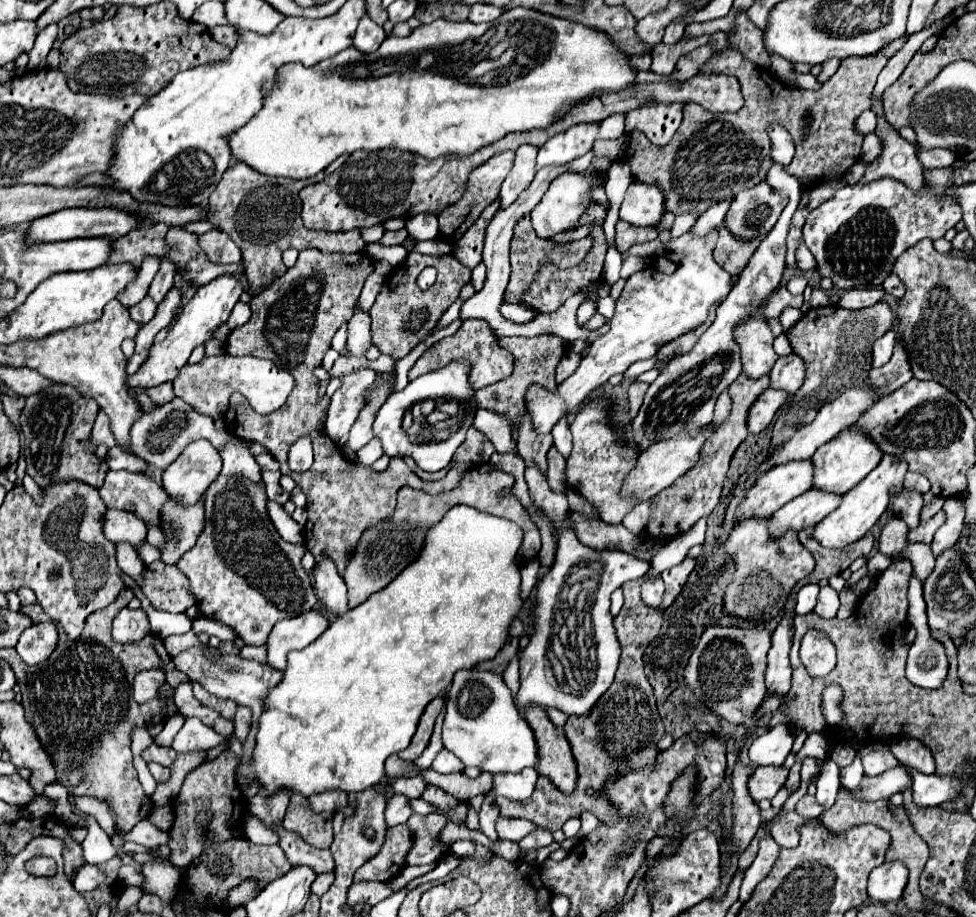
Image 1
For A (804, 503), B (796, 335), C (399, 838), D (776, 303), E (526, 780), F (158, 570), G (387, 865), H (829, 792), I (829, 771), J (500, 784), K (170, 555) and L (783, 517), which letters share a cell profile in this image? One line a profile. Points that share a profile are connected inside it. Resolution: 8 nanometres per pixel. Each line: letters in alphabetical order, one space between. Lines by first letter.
A L
B
C G
D
E J
F
H I
K

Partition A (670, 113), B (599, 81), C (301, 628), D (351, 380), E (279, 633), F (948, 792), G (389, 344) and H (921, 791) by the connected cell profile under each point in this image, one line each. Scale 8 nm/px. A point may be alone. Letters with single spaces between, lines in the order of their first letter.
A
B
C E
D
F H
G

